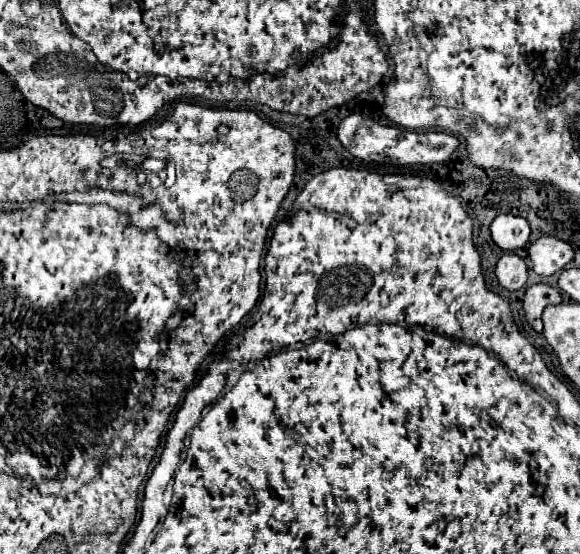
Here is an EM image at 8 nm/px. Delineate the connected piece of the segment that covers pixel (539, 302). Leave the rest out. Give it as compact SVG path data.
M532 285L524 293L524 313L526 321L532 325L534 331L542 331L542 311L548 305L562 303L562 295L558 289L550 285Z

